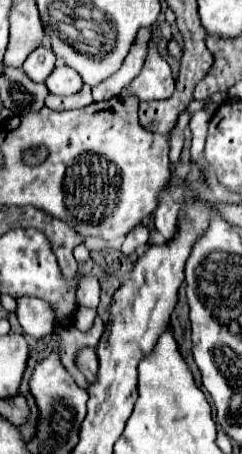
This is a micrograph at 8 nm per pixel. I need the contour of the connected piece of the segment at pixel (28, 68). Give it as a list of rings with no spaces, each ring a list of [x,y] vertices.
[[[40,46],[26,58],[22,68],[28,74],[28,78],[32,78],[34,82],[44,82],[54,70],[54,62],[56,62],[54,52],[44,48],[44,46]]]

